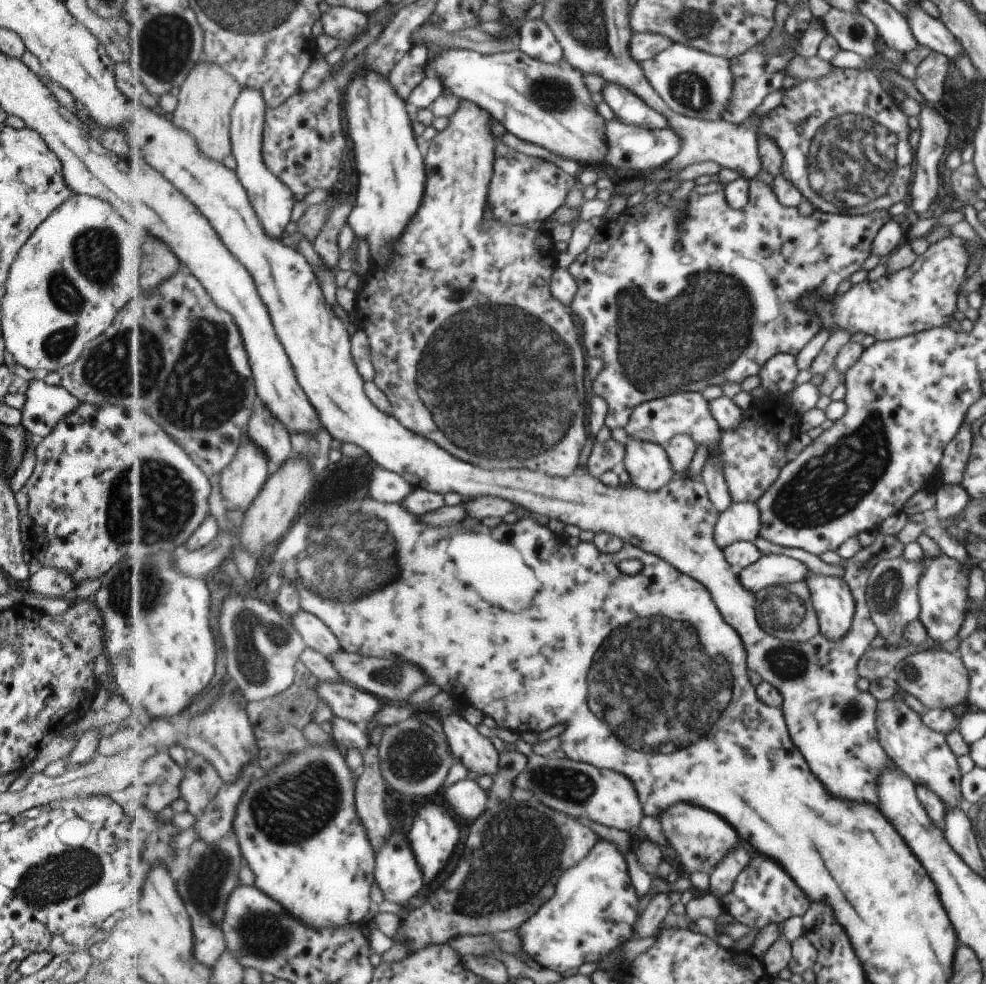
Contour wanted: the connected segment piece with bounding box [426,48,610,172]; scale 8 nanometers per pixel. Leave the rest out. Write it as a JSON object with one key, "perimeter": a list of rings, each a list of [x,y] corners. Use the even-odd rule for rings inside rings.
{"perimeter":[[[453,48],[428,60],[427,74],[437,74],[453,95],[471,100],[502,121],[515,137],[546,148],[561,157],[574,160],[580,167],[610,172],[605,160],[608,136],[605,118],[593,102],[586,75],[563,57],[558,63],[546,63],[527,56],[520,49],[485,55],[471,49]]]}

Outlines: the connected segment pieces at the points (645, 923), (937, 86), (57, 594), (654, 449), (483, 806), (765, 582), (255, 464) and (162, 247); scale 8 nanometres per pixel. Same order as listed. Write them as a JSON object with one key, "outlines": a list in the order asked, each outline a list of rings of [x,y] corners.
{"outlines":[[[[661,893],[652,898],[635,924],[633,939],[656,936],[660,933],[661,922],[671,910],[669,894]]],[[[931,52],[927,58],[918,61],[917,76],[913,80],[914,87],[925,101],[937,102],[941,98],[943,81],[947,74],[949,60],[941,53]]],[[[41,567],[27,579],[29,590],[50,599],[63,599],[72,595],[74,582],[64,572],[50,567]]],[[[633,438],[626,445],[622,467],[630,476],[630,484],[636,484],[649,492],[665,487],[677,474],[666,446]]],[[[461,780],[443,790],[443,800],[452,808],[452,812],[461,821],[471,824],[483,815],[490,806],[488,792],[481,788],[475,780]]],[[[772,553],[739,571],[743,586],[755,594],[770,586],[803,581],[808,572],[807,567],[795,558]]],[[[250,439],[241,444],[234,463],[221,474],[220,492],[226,509],[246,512],[265,487],[272,469],[259,444]]],[[[150,233],[147,234],[144,253],[143,289],[150,295],[180,271],[182,262],[169,244],[165,244],[161,238]]]]}

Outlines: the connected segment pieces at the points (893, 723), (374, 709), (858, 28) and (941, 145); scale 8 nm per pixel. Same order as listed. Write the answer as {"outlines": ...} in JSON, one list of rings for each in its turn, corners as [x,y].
{"outlines":[[[[889,698],[878,704],[878,737],[879,744],[894,762],[915,784],[926,786],[942,798],[945,808],[964,806],[960,794],[960,770],[956,756],[947,746],[945,737],[928,729],[919,714],[905,705],[903,700]]],[[[319,680],[315,688],[319,700],[331,708],[334,716],[361,727],[369,724],[386,704],[372,693],[369,694],[348,682],[329,683]]],[[[831,7],[820,19],[826,34],[835,39],[840,49],[851,50],[865,60],[876,56],[876,28],[868,18]]],[[[924,103],[920,105],[918,118],[919,139],[915,151],[915,172],[911,182],[910,208],[915,214],[928,215],[929,204],[937,201],[941,195],[939,182],[937,182],[937,163],[941,160],[945,148],[945,140],[949,135],[947,122],[941,114],[932,106]]]]}

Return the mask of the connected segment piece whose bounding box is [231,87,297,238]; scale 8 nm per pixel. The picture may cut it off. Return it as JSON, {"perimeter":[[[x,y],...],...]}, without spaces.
{"perimeter":[[[245,87],[232,112],[231,141],[234,149],[233,156],[237,164],[235,172],[246,186],[259,220],[266,226],[267,232],[275,238],[282,238],[285,235],[285,228],[289,226],[291,219],[293,220],[291,214],[295,209],[297,198],[291,188],[275,176],[272,168],[267,165],[266,157],[263,156],[266,116],[267,104],[263,92],[257,88]]]}

